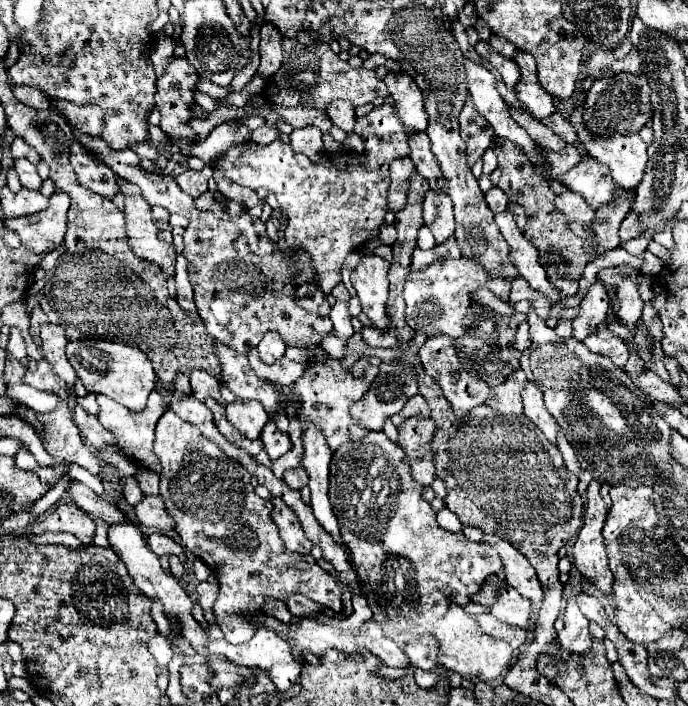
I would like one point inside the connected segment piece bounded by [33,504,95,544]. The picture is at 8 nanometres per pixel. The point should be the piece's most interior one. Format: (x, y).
(66, 518)

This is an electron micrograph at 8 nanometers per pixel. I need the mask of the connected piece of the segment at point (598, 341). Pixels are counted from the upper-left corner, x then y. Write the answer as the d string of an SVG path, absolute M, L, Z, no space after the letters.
M601 324L595 334L591 334L589 338L585 338L583 344L585 344L591 352L601 354L601 356L607 356L607 358L609 358L615 366L619 366L619 368L623 368L625 362L627 362L627 358L629 358L629 348L627 348L627 344L625 344L621 338L613 336L613 334L605 328L605 324Z

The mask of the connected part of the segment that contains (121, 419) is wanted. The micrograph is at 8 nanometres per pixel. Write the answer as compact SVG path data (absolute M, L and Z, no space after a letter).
M155 390L149 394L149 400L147 400L147 406L141 410L141 412L133 412L117 402L113 402L111 398L107 396L97 396L97 402L99 402L99 422L115 434L117 438L117 446L123 450L125 456L129 456L131 462L135 462L137 466L143 466L151 472L157 472L161 474L161 462L157 460L155 452L153 452L153 440L155 440L155 426L157 426L157 420L163 416L163 412L169 410L169 402L157 394Z

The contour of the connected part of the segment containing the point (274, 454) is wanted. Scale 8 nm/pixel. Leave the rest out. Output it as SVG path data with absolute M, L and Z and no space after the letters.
M271 420L269 424L265 424L263 432L261 432L261 440L263 440L263 446L269 454L271 460L277 460L279 456L283 456L285 452L291 450L291 440L289 440L289 434L281 432L275 422Z

